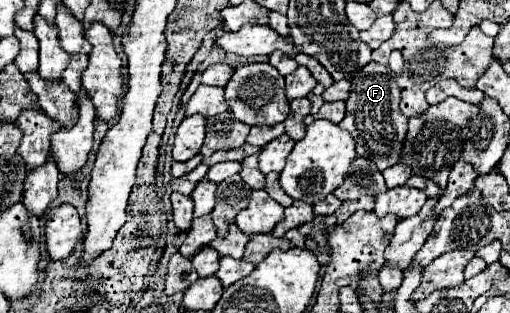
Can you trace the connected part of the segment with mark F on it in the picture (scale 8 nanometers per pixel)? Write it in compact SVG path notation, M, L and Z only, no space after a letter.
M372 61L362 71L358 71L358 75L354 75L352 93L350 99L346 101L346 117L338 125L354 137L356 153L360 157L374 161L378 171L384 171L400 163L408 131L408 119L402 115L398 105L400 105L400 89L390 67Z

